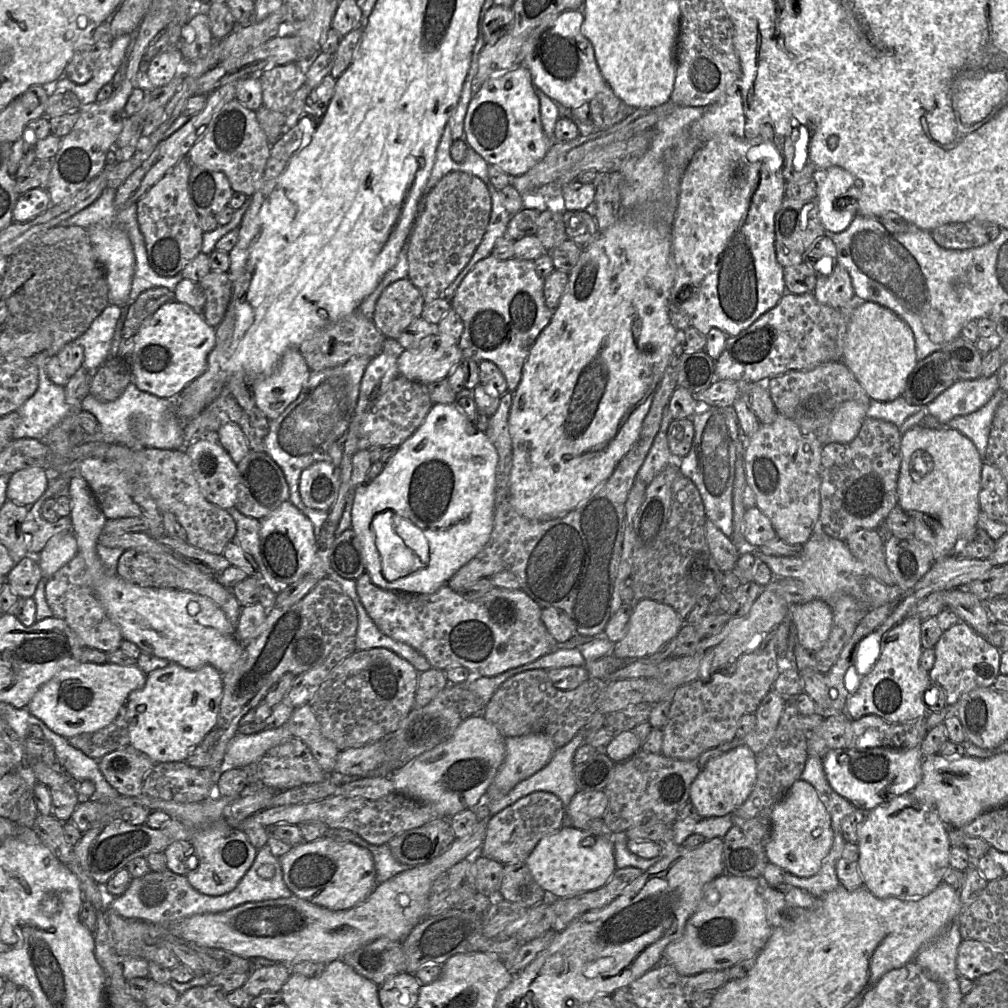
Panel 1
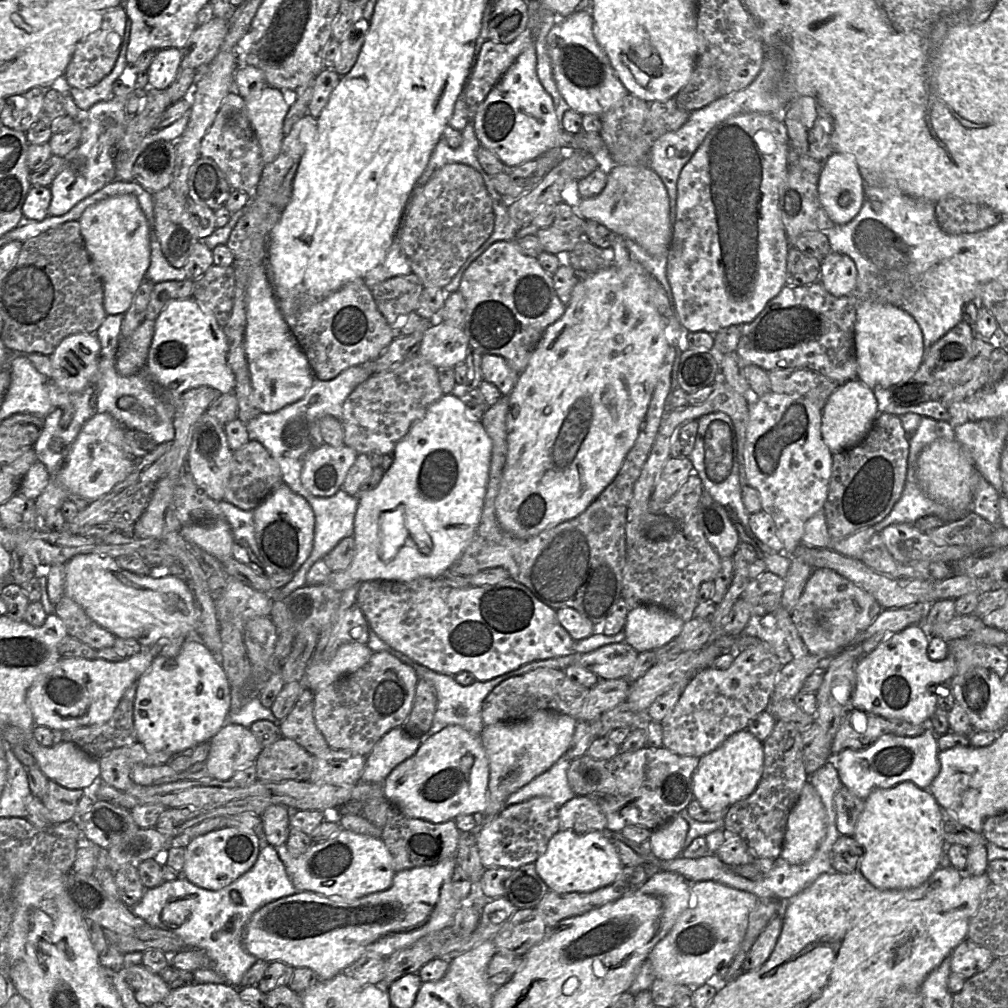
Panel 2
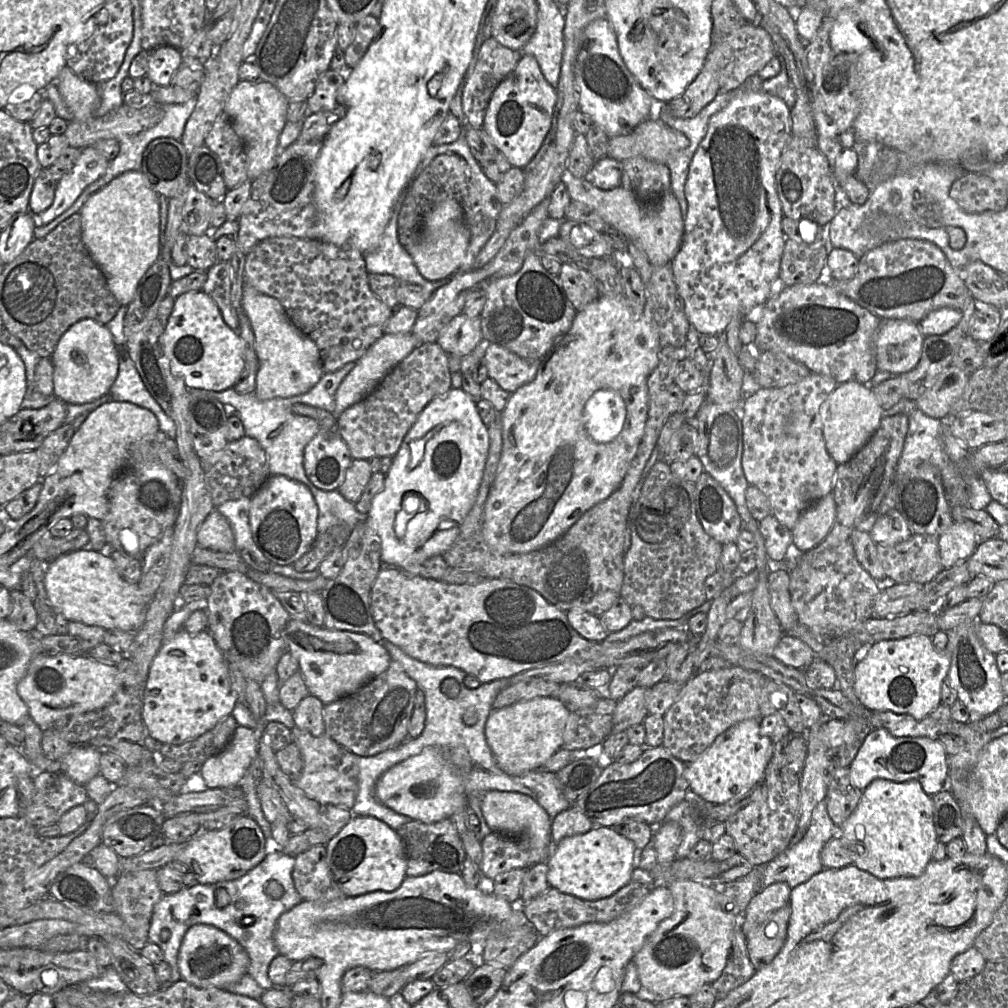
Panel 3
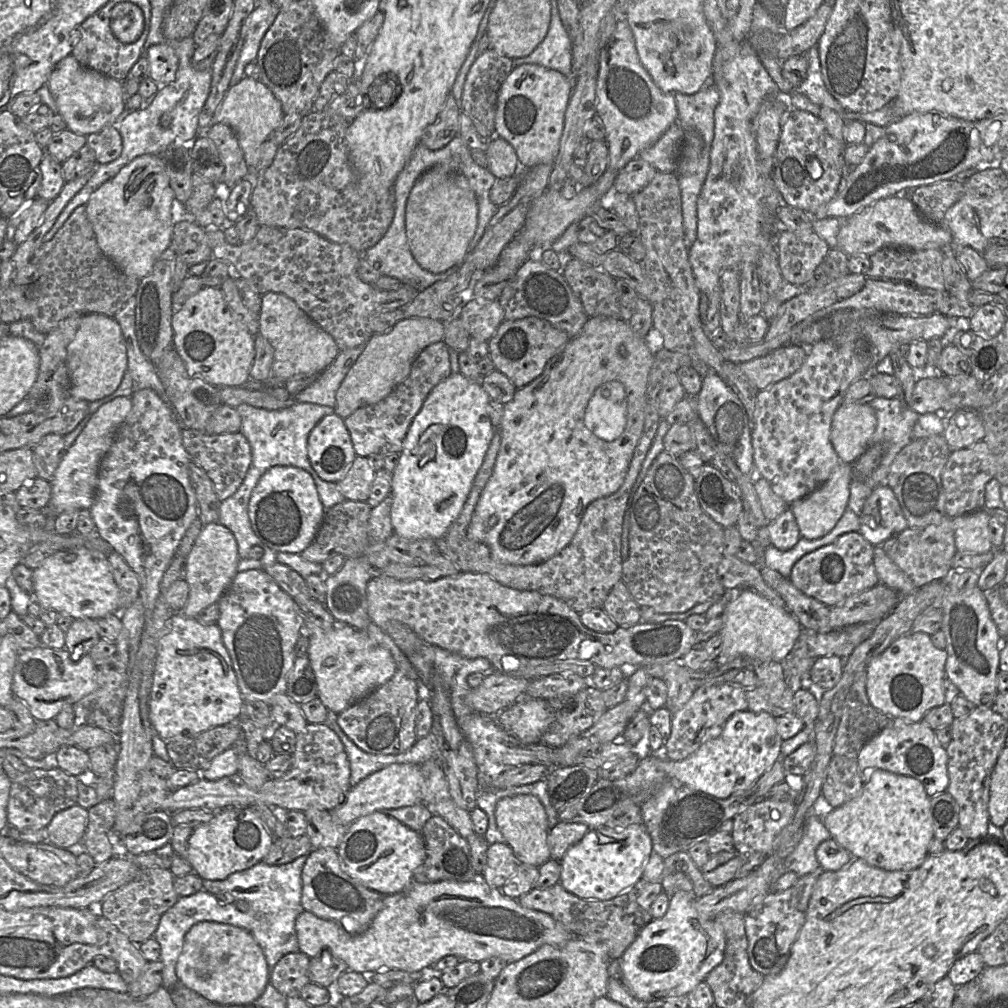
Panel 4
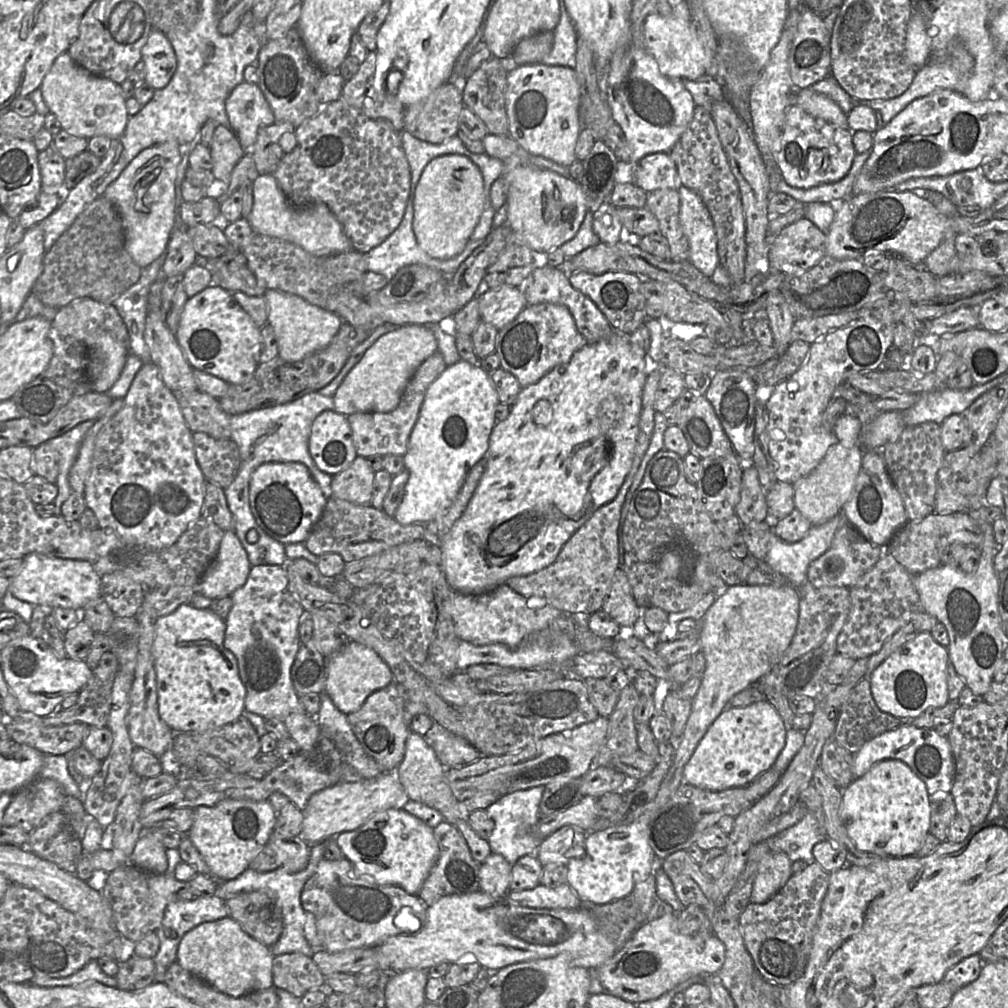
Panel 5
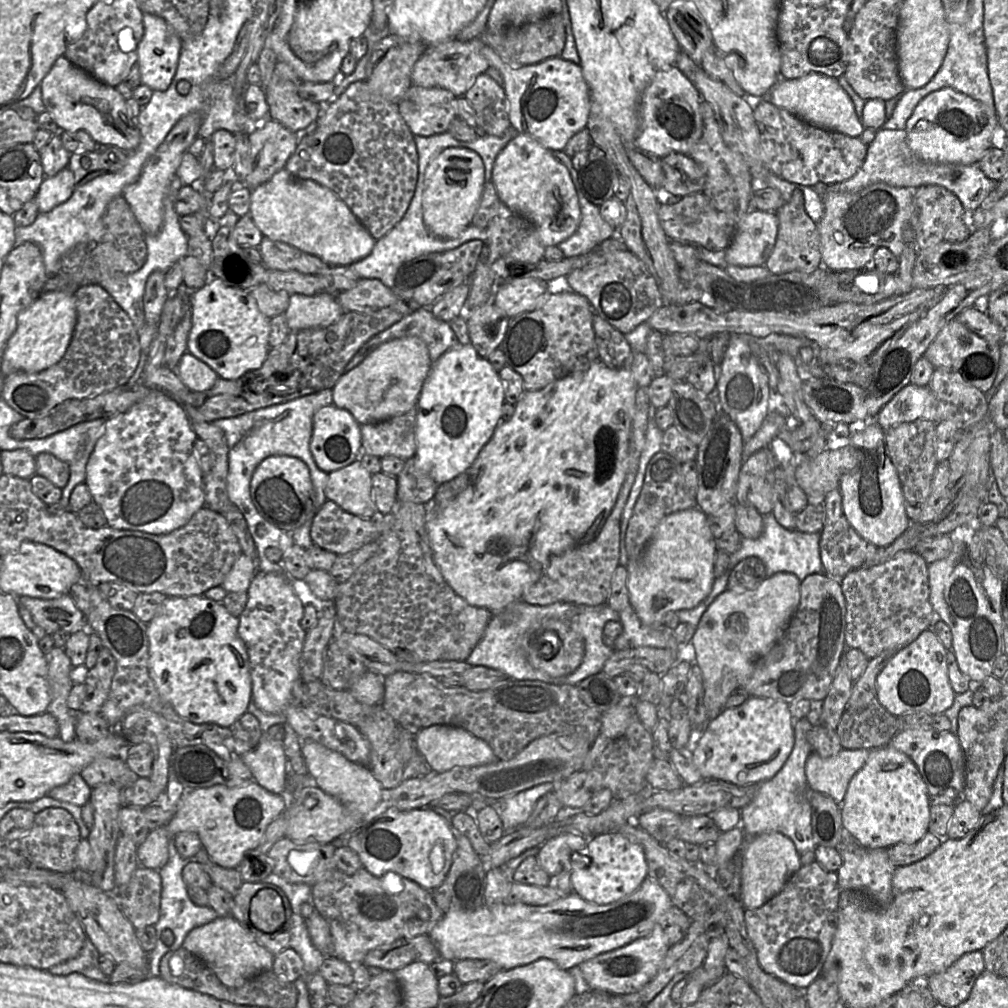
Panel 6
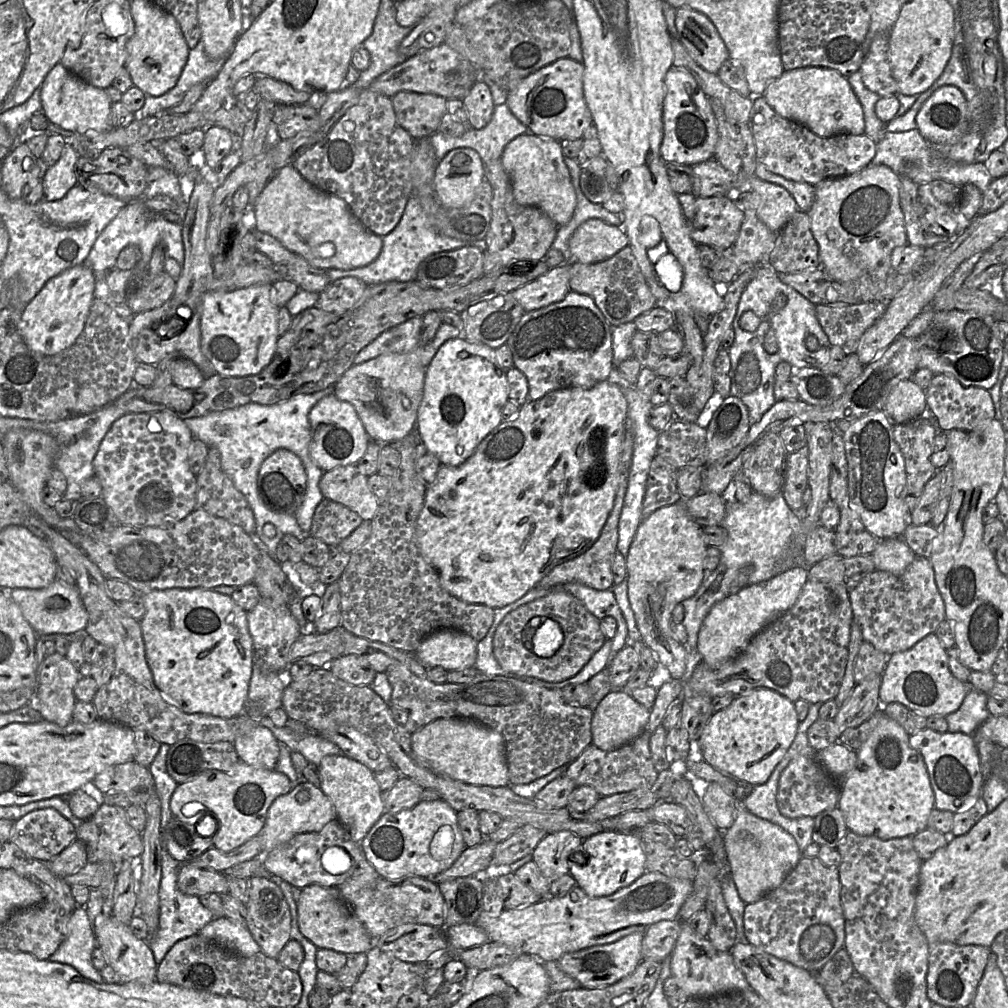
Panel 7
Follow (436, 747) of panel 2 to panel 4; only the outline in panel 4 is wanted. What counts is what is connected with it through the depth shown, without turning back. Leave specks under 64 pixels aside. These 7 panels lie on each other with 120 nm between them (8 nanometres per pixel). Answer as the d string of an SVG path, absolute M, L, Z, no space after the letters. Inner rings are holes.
M391 764L351 787L345 801L330 812L336 822L349 826L357 819L374 812L422 804L422 786L420 765ZM518 794L501 798L495 808L495 819L505 842L510 846L519 863L541 866L551 859L547 838L547 814L540 800L531 794Z

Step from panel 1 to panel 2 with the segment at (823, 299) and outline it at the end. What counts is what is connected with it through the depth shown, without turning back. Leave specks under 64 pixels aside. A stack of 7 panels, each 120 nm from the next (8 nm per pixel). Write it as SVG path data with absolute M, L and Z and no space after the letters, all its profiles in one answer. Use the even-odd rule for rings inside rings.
M829 252L821 262L819 282L833 296L852 295L856 288L857 268L847 255Z

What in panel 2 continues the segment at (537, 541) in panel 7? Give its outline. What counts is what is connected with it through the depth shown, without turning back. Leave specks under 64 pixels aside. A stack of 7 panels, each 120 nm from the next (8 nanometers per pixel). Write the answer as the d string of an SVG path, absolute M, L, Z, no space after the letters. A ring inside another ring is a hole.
M633 261L627 267L612 265L586 279L580 279L573 289L571 300L563 315L546 328L525 370L519 374L518 381L509 394L506 421L508 452L495 501L496 517L499 525L513 536L518 538L535 536L543 530L573 519L584 512L614 480L626 455L633 447L646 419L661 367L670 346L665 335L665 318L659 313L651 297L650 278L651 275L647 270L638 262Z

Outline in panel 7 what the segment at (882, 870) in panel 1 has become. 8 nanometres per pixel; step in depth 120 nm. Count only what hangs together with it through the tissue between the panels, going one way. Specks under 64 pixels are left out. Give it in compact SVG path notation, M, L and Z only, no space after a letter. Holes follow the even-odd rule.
M881 711L879 723L857 750L856 764L844 777L838 808L842 811L848 831L881 840L914 836L925 830L933 808L935 794L922 755L909 744L910 735L905 729Z

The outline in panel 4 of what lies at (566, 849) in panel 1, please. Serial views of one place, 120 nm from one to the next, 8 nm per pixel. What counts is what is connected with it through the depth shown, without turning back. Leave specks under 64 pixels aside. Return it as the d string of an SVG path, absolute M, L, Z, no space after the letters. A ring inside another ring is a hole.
M644 823L627 827L604 824L589 829L579 842L568 848L560 860L559 883L583 900L609 900L627 891L642 878L652 852L652 840Z

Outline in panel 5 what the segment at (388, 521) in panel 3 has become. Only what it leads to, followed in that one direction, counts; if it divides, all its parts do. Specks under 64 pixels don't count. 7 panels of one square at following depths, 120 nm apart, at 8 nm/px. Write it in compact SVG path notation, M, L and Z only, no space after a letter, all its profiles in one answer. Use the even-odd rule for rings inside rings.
M460 358L458 362L447 366L442 374L434 380L427 389L424 401L418 419L413 427L412 433L408 441L408 450L404 455L404 466L409 472L409 479L405 487L405 493L401 504L393 515L393 519L401 525L423 524L427 525L434 521L436 517L441 517L446 510L452 505L457 494L459 493L468 473L472 467L478 463L485 455L489 447L489 439L491 432L496 424L496 407L500 403L497 391L491 381L491 375L479 365L472 365Z

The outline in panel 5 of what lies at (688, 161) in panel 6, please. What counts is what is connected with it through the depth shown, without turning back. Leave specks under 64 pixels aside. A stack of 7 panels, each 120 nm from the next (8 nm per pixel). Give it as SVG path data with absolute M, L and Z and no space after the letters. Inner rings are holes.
M667 152L640 159L634 166L633 182L648 193L665 188L678 190L682 185L676 165Z

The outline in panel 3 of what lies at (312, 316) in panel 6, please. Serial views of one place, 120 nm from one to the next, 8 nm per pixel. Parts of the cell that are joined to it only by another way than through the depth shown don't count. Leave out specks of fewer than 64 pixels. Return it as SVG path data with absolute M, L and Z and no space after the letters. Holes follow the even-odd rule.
M244 283L242 299L243 308L255 334L255 349L259 360L254 391L256 397L260 400L270 400L308 392L324 374L315 342L290 321L285 309L276 298Z

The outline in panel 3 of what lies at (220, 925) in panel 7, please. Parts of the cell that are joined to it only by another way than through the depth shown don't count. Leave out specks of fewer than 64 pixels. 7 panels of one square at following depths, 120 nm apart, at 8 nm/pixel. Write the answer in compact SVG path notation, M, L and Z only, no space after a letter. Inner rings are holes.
M197 924L185 934L178 955L182 979L199 988L226 989L248 972L246 950L224 931L208 924Z

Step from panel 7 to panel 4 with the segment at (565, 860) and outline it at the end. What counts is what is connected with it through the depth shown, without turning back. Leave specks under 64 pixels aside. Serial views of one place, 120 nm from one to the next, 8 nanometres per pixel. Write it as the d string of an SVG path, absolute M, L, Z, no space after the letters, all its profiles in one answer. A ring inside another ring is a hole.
M558 821L547 838L551 859L560 861L568 848L579 842L589 829L584 823Z

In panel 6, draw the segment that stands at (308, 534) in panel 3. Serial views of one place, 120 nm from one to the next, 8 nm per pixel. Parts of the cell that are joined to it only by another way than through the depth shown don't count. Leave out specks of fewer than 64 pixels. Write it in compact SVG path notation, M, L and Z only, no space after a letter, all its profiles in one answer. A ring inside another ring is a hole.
M273 455L264 459L255 469L250 495L259 514L278 529L293 533L317 513L316 492L307 464L297 457Z

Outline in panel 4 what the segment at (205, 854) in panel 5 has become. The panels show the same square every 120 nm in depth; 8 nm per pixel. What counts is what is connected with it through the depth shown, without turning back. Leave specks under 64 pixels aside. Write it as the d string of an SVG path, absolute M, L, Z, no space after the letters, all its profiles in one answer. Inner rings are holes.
M227 808L193 830L185 860L204 881L224 880L231 874L261 862L272 847L273 839L252 809Z

